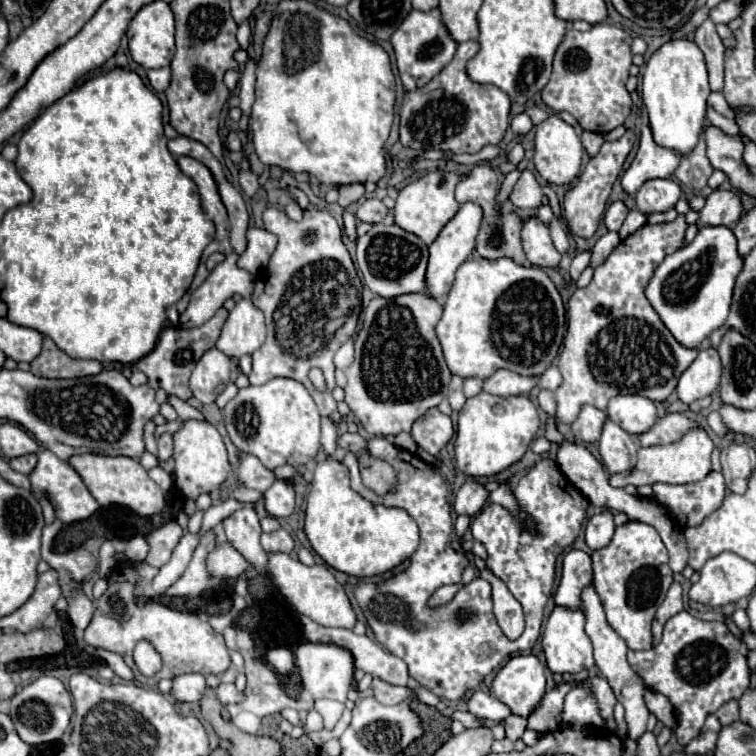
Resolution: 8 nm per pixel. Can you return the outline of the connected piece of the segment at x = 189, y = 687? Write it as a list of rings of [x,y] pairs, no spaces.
[[[186,673],[174,679],[172,695],[182,703],[196,703],[202,699],[206,689],[206,677],[200,673]]]

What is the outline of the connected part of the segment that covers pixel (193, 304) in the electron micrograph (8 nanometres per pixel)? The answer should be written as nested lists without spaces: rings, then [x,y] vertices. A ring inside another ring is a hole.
[[[230,253],[222,263],[218,263],[206,281],[192,293],[188,309],[180,315],[178,327],[190,329],[206,323],[228,297],[240,293],[244,299],[250,299],[254,287],[254,275],[236,265],[238,255]]]

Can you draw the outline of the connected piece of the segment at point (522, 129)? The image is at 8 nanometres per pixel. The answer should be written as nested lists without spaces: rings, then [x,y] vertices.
[[[526,113],[516,115],[516,117],[512,119],[512,123],[510,123],[510,129],[512,129],[512,133],[516,133],[516,135],[526,135],[532,127],[534,127],[534,125],[532,125],[532,121],[530,121],[530,117],[528,117]]]

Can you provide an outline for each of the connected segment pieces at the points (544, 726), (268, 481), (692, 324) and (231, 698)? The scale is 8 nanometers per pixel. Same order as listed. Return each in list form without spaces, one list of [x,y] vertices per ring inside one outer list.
[[[564,683],[554,691],[548,691],[542,699],[542,705],[528,717],[526,729],[532,729],[536,733],[548,733],[560,725],[560,713],[564,705],[566,693],[572,689],[572,685]]]
[[[246,455],[246,459],[242,459],[240,467],[238,467],[238,479],[246,487],[252,487],[252,489],[264,493],[278,477],[270,469],[262,467],[262,463],[254,455]]]
[[[704,227],[698,231],[696,239],[690,245],[684,245],[680,251],[674,251],[656,267],[650,283],[644,289],[644,295],[654,307],[654,311],[660,315],[660,321],[674,335],[674,339],[688,349],[698,349],[700,343],[712,335],[712,331],[724,325],[732,303],[734,281],[740,271],[742,271],[742,257],[738,255],[734,233],[728,227]]]
[[[222,683],[222,685],[216,689],[216,697],[220,699],[220,703],[228,705],[228,703],[238,703],[238,701],[242,699],[242,693],[236,691],[234,683],[228,683],[228,685]]]

